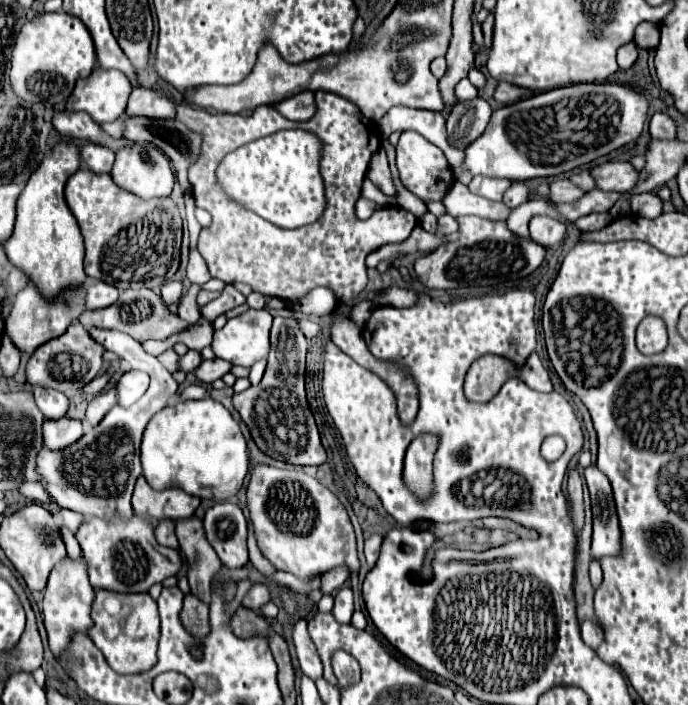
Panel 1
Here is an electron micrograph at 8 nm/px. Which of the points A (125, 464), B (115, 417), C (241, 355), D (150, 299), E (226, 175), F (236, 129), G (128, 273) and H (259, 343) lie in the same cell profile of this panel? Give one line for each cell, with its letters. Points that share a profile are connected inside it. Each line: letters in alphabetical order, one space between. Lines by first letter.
A B
C H
D
E
F
G

